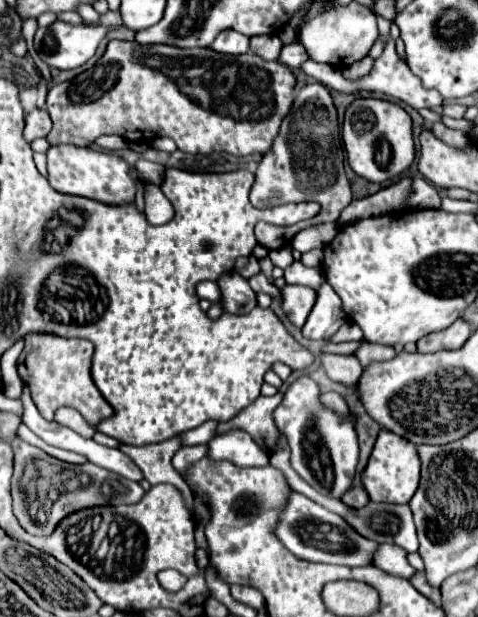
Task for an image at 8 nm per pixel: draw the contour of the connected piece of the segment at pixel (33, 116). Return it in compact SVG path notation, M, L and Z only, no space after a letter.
M35 109L25 117L25 133L23 133L23 137L31 143L37 137L47 137L51 127L53 127L53 123L51 123L49 113L45 109Z

